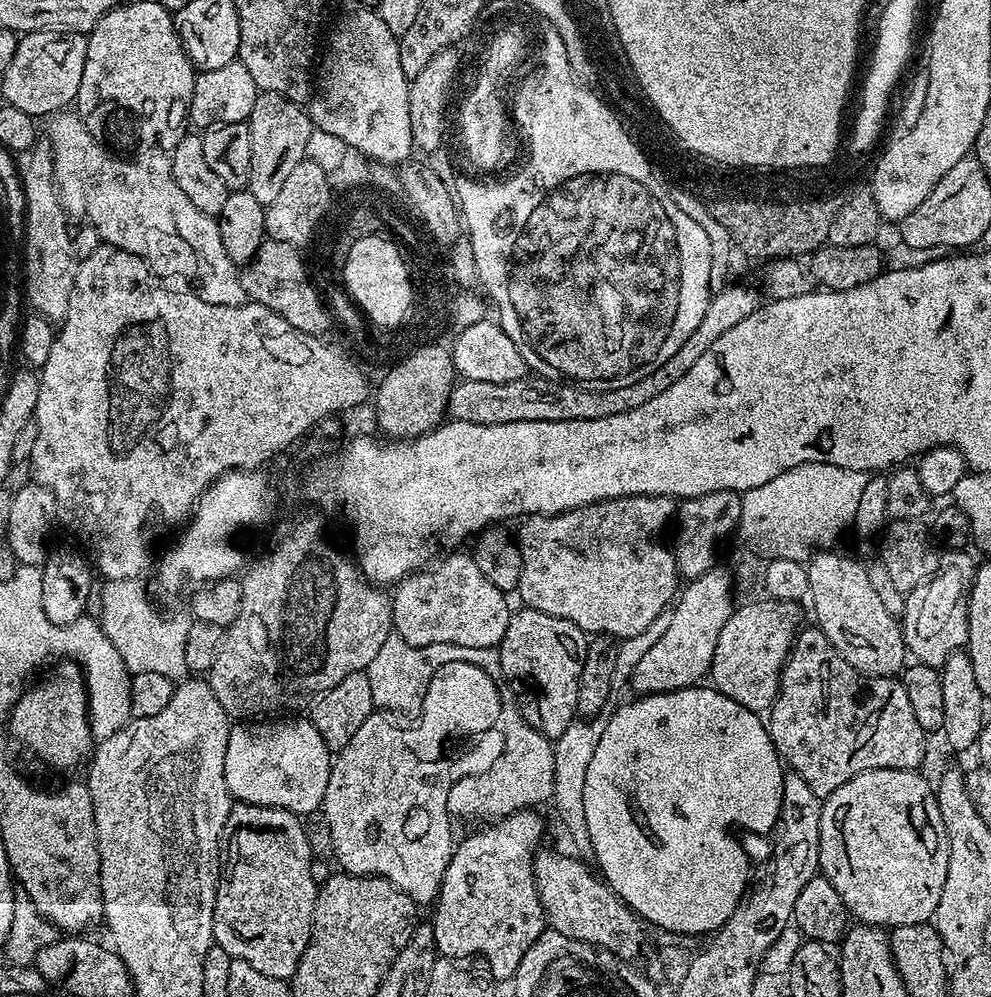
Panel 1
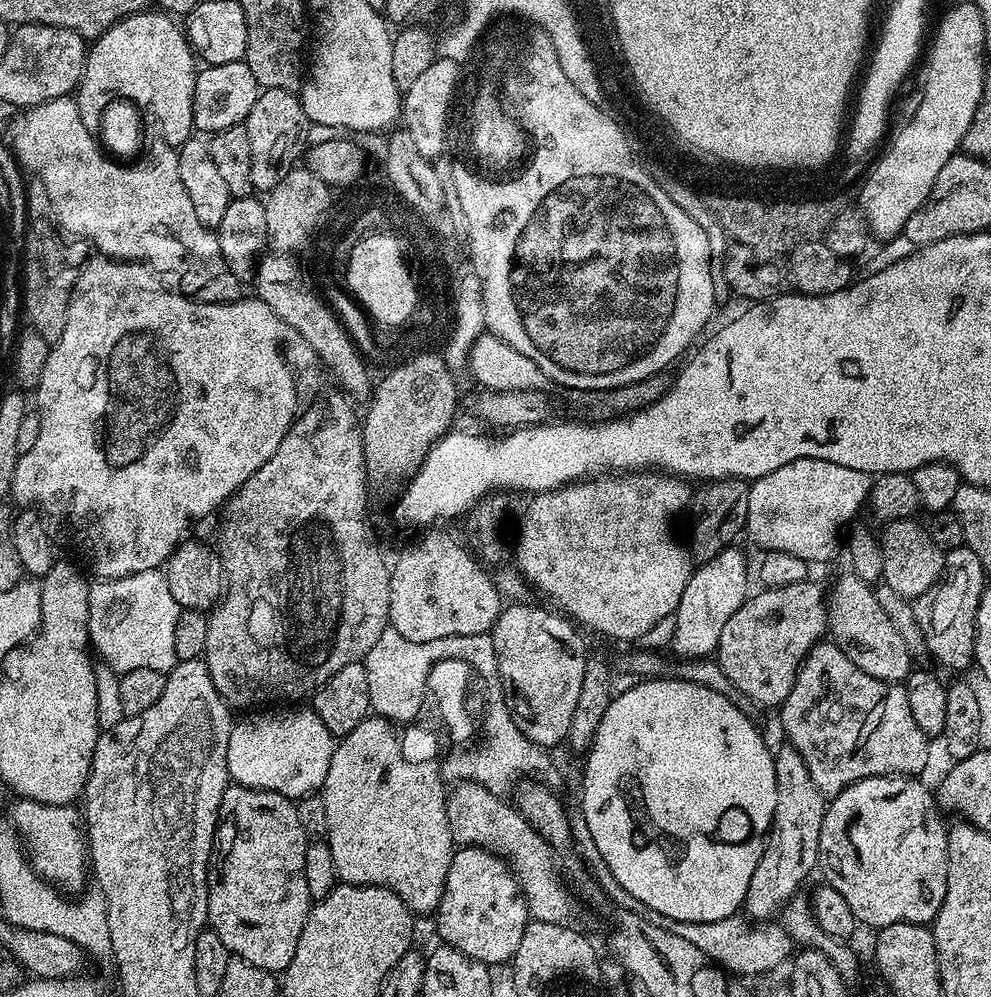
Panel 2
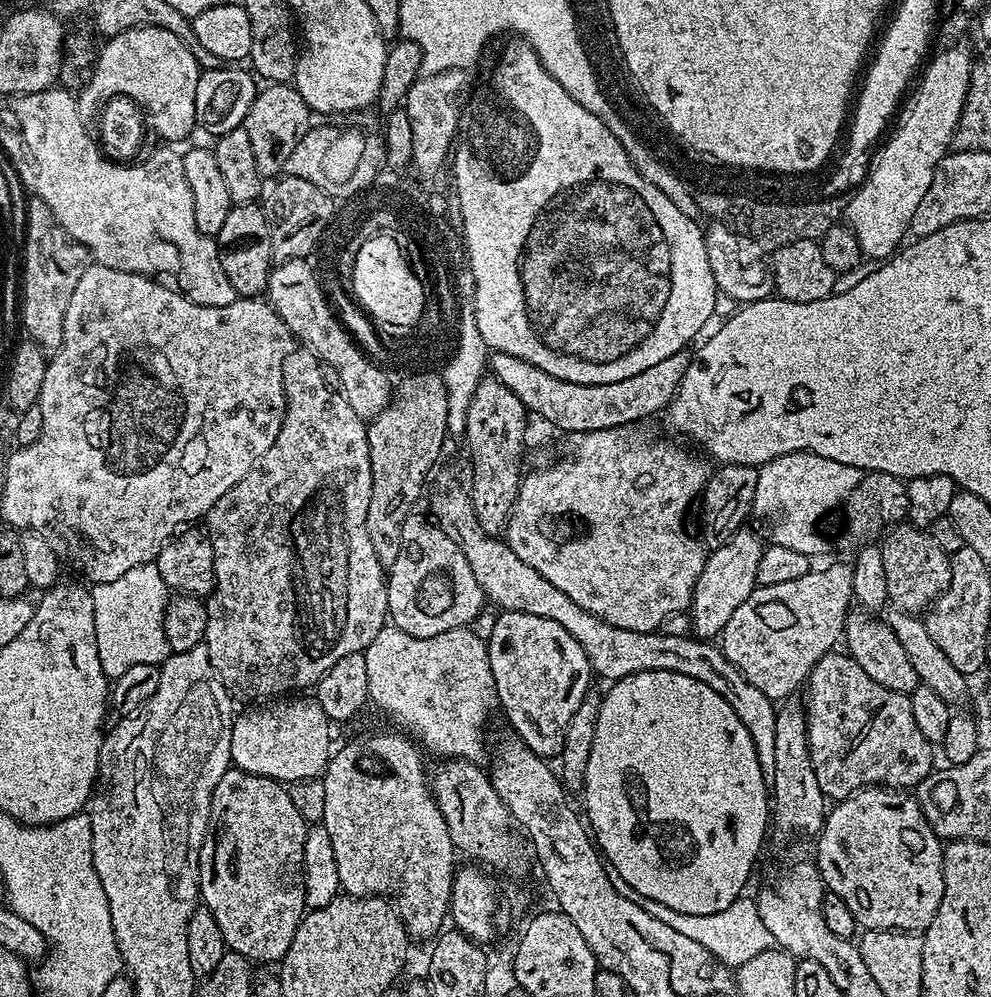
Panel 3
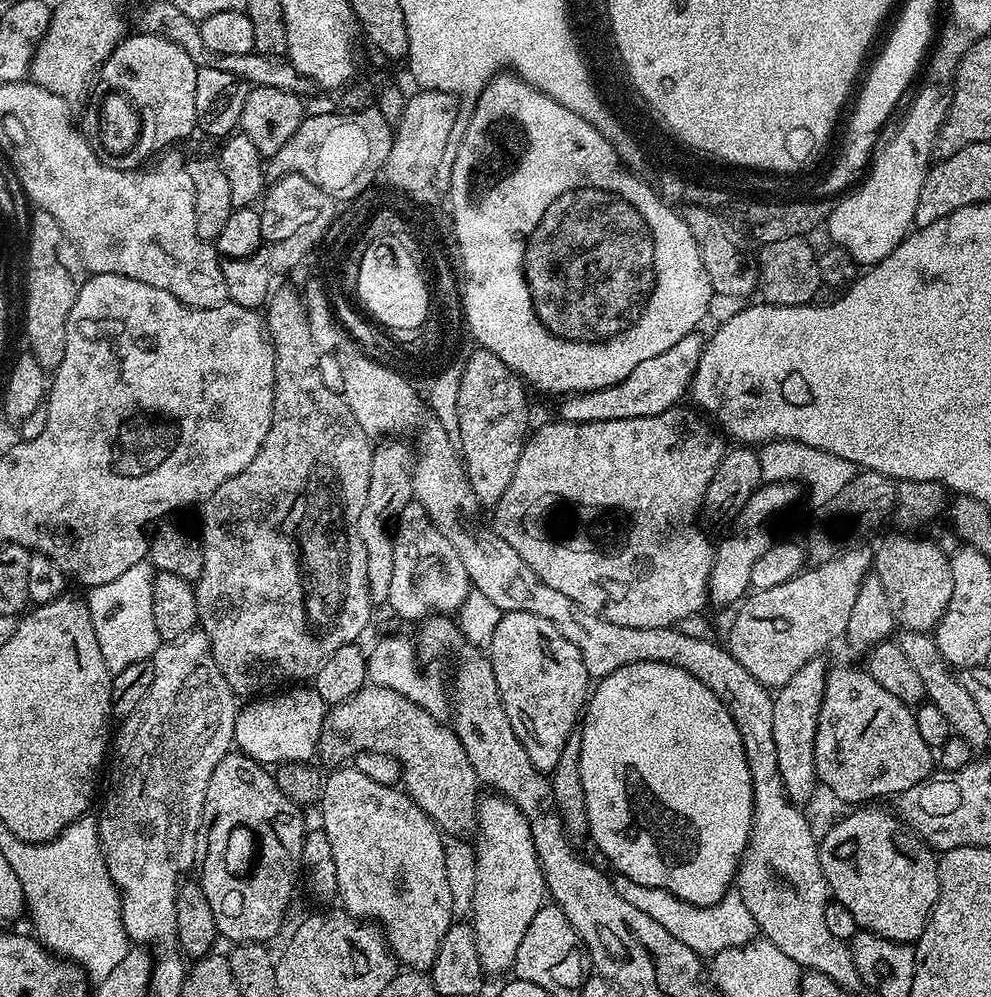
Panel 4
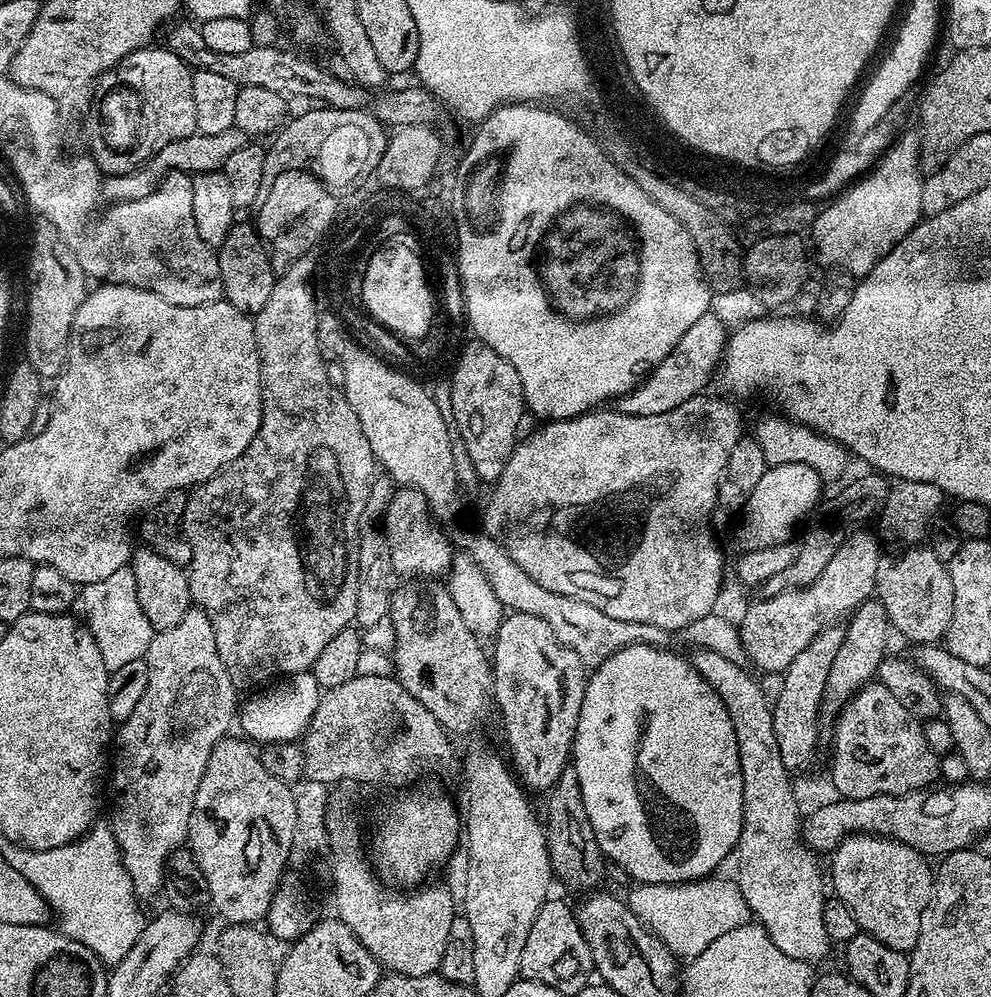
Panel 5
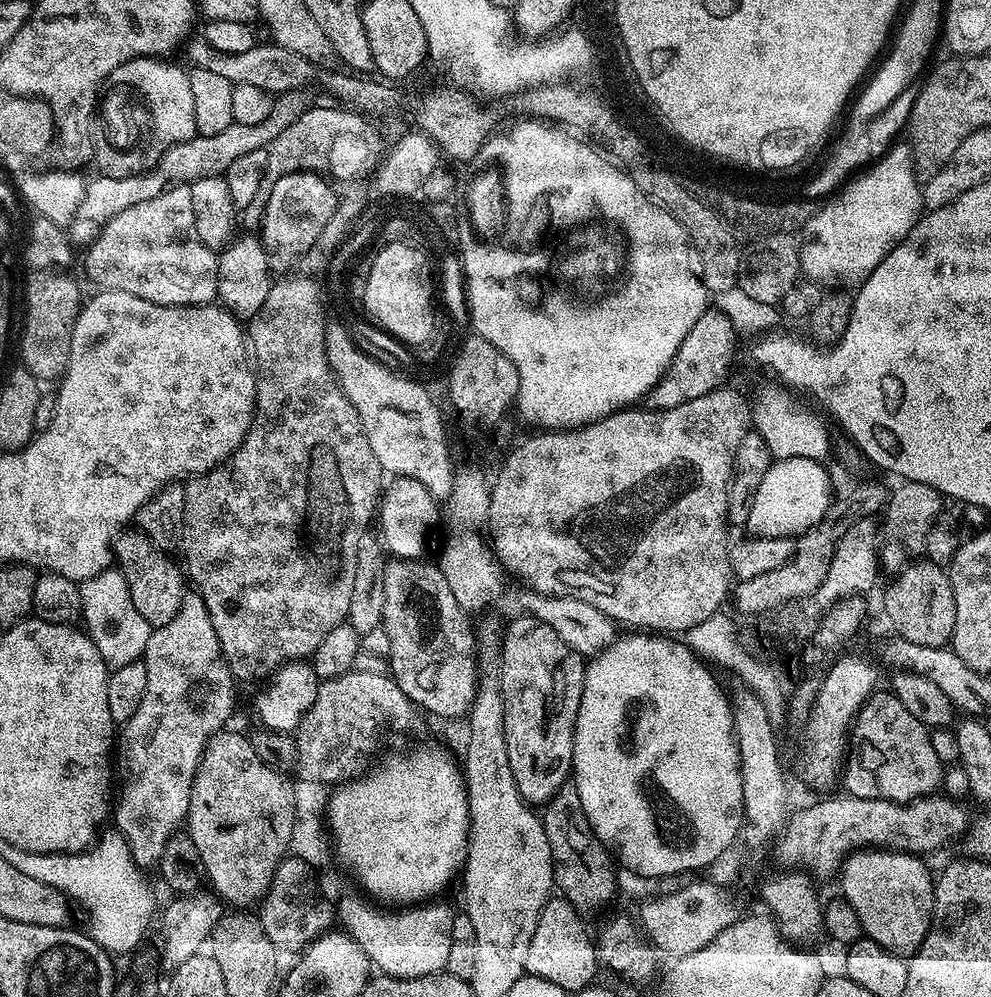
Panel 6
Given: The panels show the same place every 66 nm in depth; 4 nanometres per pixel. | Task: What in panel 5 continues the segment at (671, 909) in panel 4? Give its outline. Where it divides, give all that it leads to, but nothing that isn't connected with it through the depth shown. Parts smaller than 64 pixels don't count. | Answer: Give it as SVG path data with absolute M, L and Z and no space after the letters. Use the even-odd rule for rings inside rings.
M711 876L701 881L688 881L687 884L635 885L628 896L626 895L626 903L631 911L659 938L671 955L678 954L684 956L683 959L689 960L700 954L712 942L717 941L722 934L749 923L751 919L748 903L742 896L735 879L718 877Z

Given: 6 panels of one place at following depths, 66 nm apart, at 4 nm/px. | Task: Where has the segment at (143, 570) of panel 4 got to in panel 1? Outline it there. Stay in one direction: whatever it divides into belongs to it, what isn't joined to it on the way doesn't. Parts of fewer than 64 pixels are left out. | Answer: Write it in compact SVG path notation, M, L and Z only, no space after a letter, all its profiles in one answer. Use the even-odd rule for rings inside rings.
M134 578L103 583L98 613L100 627L122 654L129 673L166 674L173 682L178 682L189 673L186 666L186 635L189 634L191 619L186 612L178 612L170 618L162 616L150 602L144 582Z

